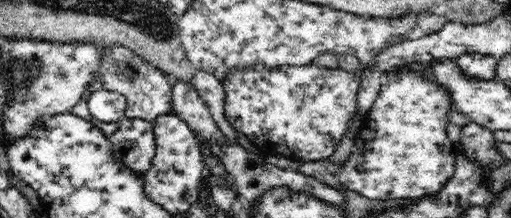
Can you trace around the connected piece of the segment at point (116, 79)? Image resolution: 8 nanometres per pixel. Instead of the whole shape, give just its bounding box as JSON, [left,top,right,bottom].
[68,45,173,137]

